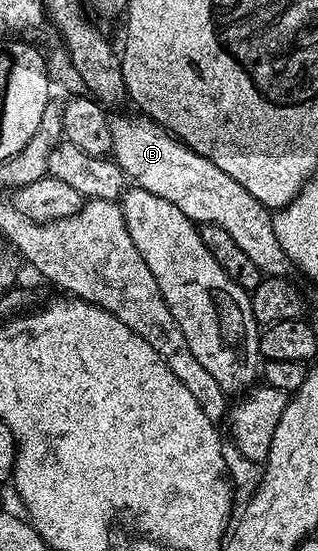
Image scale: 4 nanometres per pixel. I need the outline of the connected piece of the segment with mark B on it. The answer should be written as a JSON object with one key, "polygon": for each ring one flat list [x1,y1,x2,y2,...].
{"polygon":[[134,114,110,118,110,154,128,180,149,193,157,193,157,197,165,197,169,205,177,205,177,209,196,225,221,225,264,276,290,276,293,268,285,249,281,249,281,241,277,241,277,233,273,233,272,212,263,207,249,189,237,185,229,173,217,169,213,161,180,143,161,124,142,114]]}

